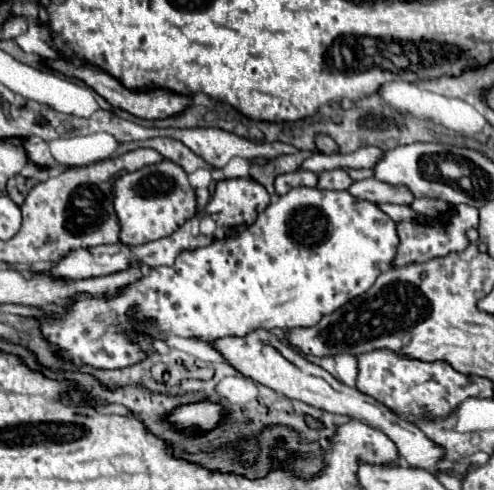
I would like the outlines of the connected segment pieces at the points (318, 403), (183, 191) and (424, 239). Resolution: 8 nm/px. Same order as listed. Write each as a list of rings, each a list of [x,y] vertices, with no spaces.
[[[254,331],[242,339],[218,339],[218,343],[212,343],[212,345],[242,375],[246,375],[246,377],[250,377],[266,387],[276,389],[278,393],[282,393],[290,399],[304,401],[312,407],[318,407],[318,409],[324,409],[330,413],[344,413],[348,417],[360,419],[360,421],[384,431],[398,447],[398,453],[412,467],[420,467],[420,469],[426,469],[430,473],[436,473],[434,465],[438,459],[444,457],[442,449],[438,445],[434,445],[412,421],[402,419],[400,415],[394,415],[392,411],[386,411],[386,407],[382,403],[378,403],[376,399],[370,399],[368,395],[362,395],[358,389],[350,389],[344,383],[336,381],[328,371],[306,361],[302,355],[298,355],[298,351],[294,351],[290,345],[282,343],[274,333]]]
[[[170,159],[118,177],[112,185],[112,207],[120,225],[120,243],[124,245],[144,245],[172,235],[198,211],[196,193],[188,181],[188,173]]]
[[[458,205],[458,211],[454,211],[450,217],[438,217],[430,219],[430,223],[422,221],[402,221],[396,223],[396,231],[400,237],[398,251],[392,259],[392,267],[404,267],[412,263],[426,263],[436,257],[444,257],[454,251],[464,251],[470,245],[470,239],[466,237],[466,231],[478,225],[478,209],[470,205]]]

